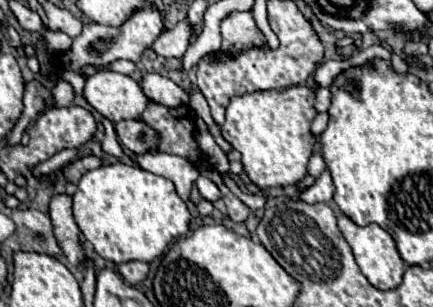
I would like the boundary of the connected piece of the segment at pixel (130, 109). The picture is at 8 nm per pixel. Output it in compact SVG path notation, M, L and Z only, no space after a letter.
M98 71L90 77L86 77L86 85L84 85L84 99L98 111L102 113L106 119L110 119L112 123L118 123L120 119L138 119L140 113L146 109L148 105L148 97L144 97L144 91L140 89L138 81L134 81L128 75L122 73L114 73L114 71Z

